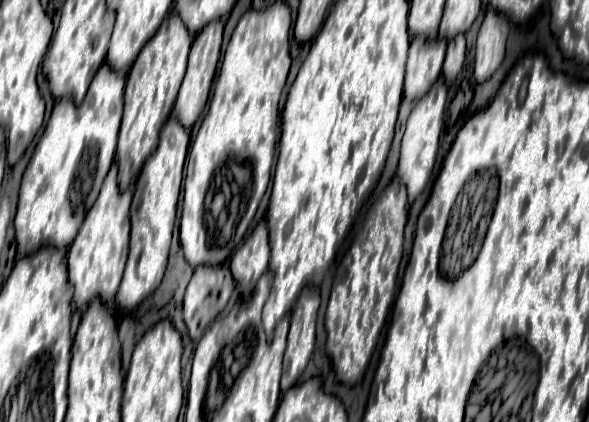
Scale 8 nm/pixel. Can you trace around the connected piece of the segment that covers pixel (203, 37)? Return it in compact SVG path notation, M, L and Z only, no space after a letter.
M215 20L211 24L207 24L195 38L193 46L191 46L191 54L189 54L189 66L187 66L187 74L185 80L181 84L177 102L175 102L175 116L179 120L179 124L183 124L183 128L191 130L195 126L195 122L201 118L207 100L209 100L209 92L211 92L211 84L215 78L215 70L217 70L217 62L219 62L219 54L221 54L221 42L223 42L223 28L225 22L223 20Z

